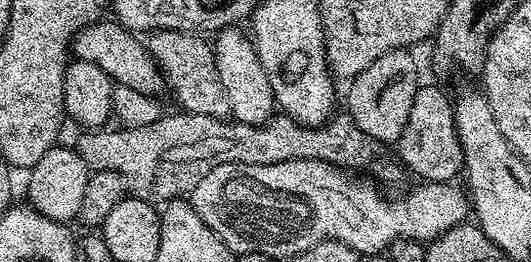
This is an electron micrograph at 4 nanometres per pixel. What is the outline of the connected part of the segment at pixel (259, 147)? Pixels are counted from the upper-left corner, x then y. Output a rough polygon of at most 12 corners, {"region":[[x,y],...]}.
{"region":[[183,110],[88,130],[92,172],[157,206],[223,164],[325,160],[402,172],[347,114],[308,128]]}

